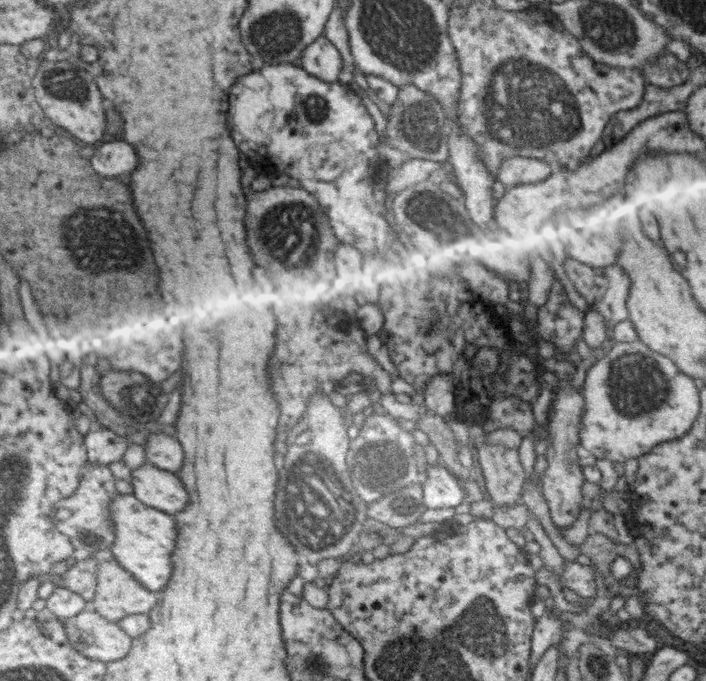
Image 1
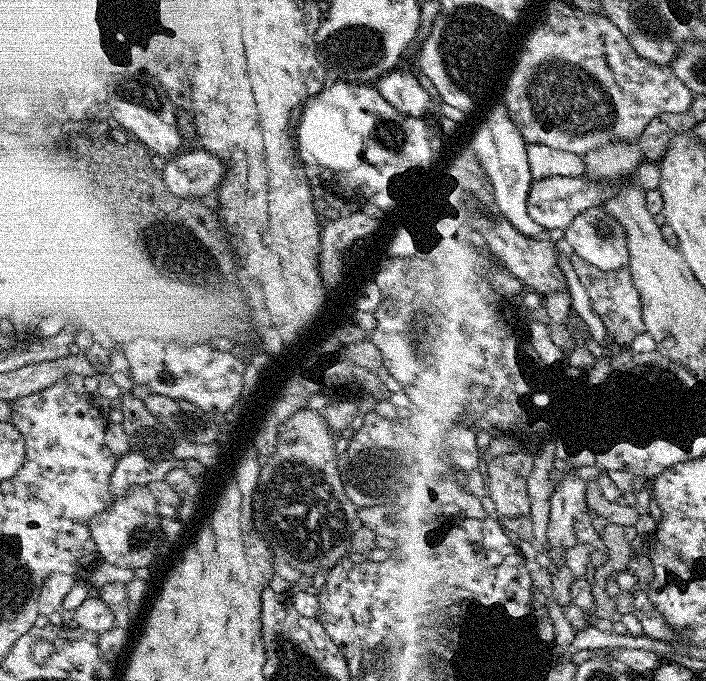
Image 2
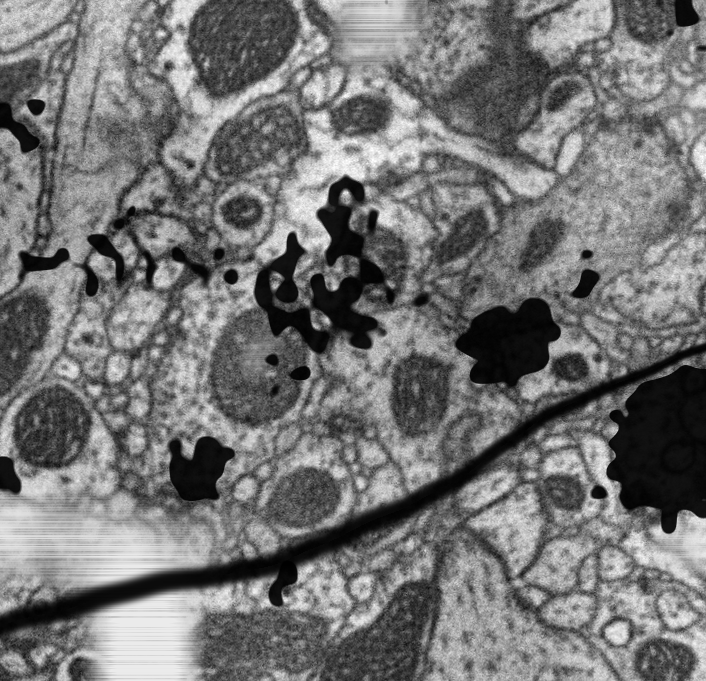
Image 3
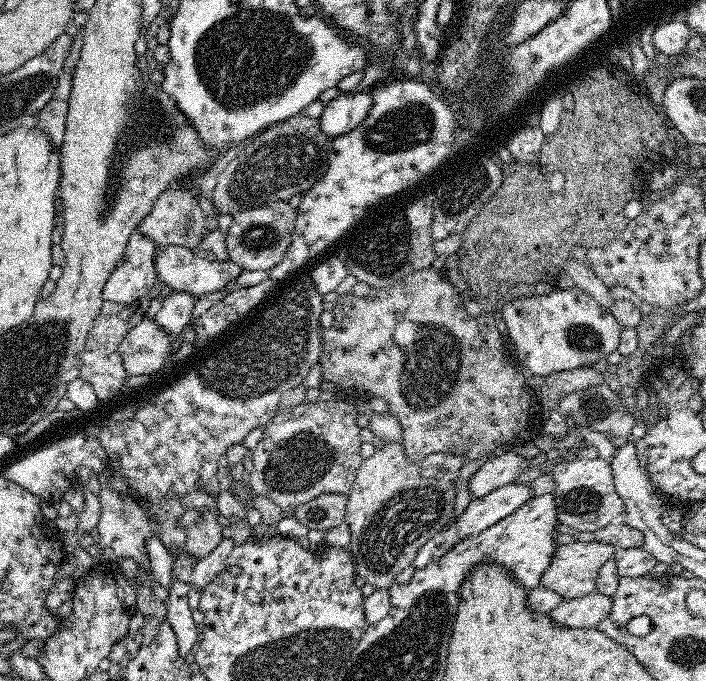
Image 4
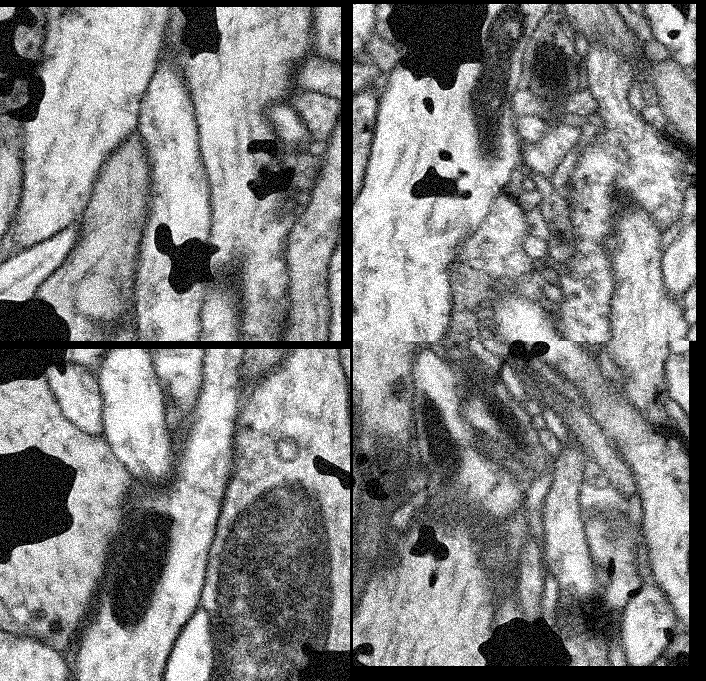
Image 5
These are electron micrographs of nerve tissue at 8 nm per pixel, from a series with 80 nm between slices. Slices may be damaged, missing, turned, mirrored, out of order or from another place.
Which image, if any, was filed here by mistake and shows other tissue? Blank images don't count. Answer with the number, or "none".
5

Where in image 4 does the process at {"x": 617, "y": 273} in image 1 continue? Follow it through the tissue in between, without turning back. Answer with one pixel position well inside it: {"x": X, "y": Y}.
{"x": 100, "y": 367}

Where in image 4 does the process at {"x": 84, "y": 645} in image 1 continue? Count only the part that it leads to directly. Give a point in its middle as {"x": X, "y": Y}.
{"x": 585, "y": 612}

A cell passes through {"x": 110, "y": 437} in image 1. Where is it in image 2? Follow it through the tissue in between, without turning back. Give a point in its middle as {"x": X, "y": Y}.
{"x": 137, "y": 470}

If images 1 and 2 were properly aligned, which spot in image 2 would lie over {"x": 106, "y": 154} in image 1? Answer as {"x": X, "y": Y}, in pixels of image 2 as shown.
{"x": 176, "y": 163}

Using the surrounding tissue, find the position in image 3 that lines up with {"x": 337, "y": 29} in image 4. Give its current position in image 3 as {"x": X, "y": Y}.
{"x": 320, "y": 6}

